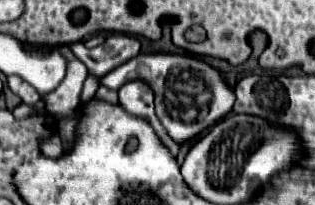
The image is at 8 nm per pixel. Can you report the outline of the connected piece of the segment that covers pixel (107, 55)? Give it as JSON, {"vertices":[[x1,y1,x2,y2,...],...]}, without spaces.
{"vertices":[[109,35,105,43,101,43,95,49,87,49,81,41,69,45,69,49,75,53,77,59,81,59,87,65,89,75,101,79,103,75,119,67,123,61,129,61,139,55,141,45,131,35]]}

